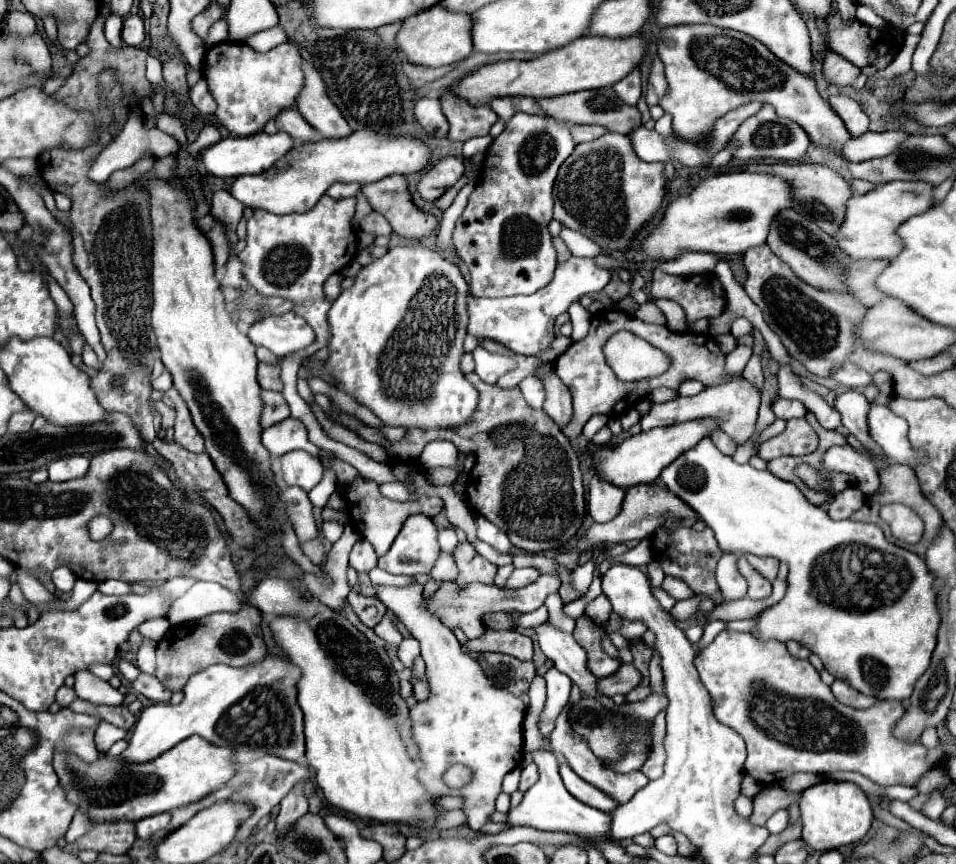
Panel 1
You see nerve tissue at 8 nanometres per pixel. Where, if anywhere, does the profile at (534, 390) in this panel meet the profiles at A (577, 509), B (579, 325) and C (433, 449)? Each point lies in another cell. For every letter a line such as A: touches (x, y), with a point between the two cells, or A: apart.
A: touches (526, 400)
B: apart
C: apart

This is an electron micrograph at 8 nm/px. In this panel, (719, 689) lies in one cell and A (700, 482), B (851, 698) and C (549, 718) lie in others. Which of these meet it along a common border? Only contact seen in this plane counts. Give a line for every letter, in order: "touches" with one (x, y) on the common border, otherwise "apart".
A: touches (766, 639)
B: touches (849, 705)
C: apart

